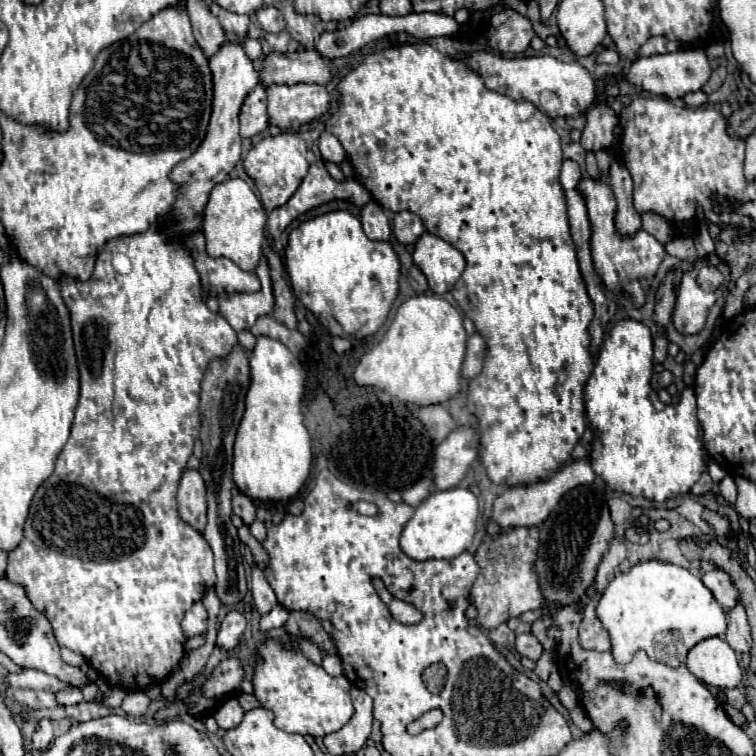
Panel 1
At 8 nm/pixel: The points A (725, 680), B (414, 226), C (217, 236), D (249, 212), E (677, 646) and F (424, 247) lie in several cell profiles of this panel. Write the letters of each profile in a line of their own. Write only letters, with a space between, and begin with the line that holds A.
A
B
C D
E
F

